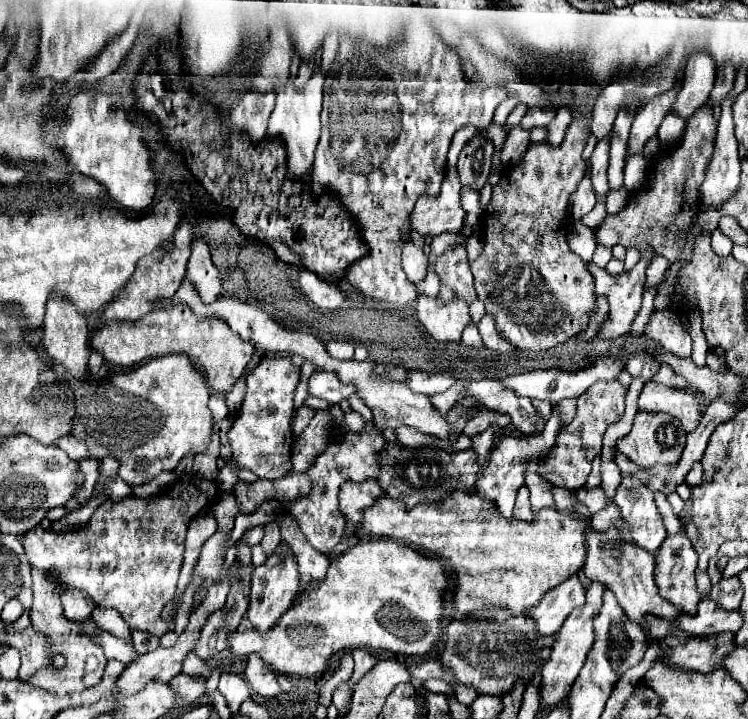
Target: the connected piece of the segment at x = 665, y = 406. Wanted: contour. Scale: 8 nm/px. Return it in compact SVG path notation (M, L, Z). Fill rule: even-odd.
M647 382L639 394L637 400L639 410L643 412L669 412L671 416L679 418L681 424L685 424L685 432L691 432L697 422L701 420L701 408L699 398L693 396L687 390L669 388L665 384Z

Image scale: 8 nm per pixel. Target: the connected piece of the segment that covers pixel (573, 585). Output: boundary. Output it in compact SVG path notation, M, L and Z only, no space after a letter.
M569 576L563 584L559 584L557 588L551 588L543 596L539 606L531 610L531 616L537 622L539 634L553 636L561 628L567 614L579 604L583 604L583 600L585 600L585 590L579 576Z

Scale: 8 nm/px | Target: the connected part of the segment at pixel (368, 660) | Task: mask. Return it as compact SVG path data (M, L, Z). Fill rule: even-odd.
M363 648L353 650L353 658L355 658L355 674L353 674L355 680L361 678L367 670L371 670L371 666L375 662L379 662L379 656L375 656L375 654L371 654L371 652L363 650Z

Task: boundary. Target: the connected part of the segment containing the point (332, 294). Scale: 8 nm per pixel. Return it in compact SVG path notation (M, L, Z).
M303 270L299 274L299 286L303 290L303 294L319 308L319 310L337 310L345 304L345 298L343 298L343 292L331 284L331 282L325 282L325 280L319 280L319 276L315 276L313 272L307 272Z

